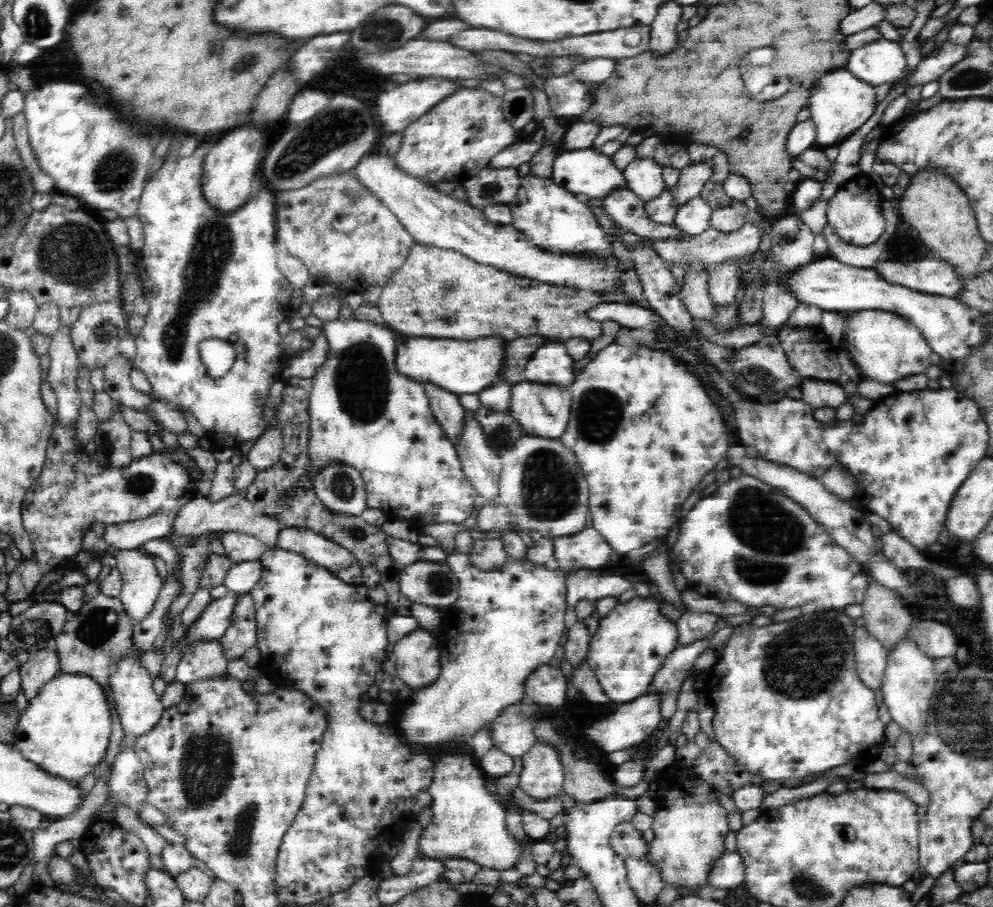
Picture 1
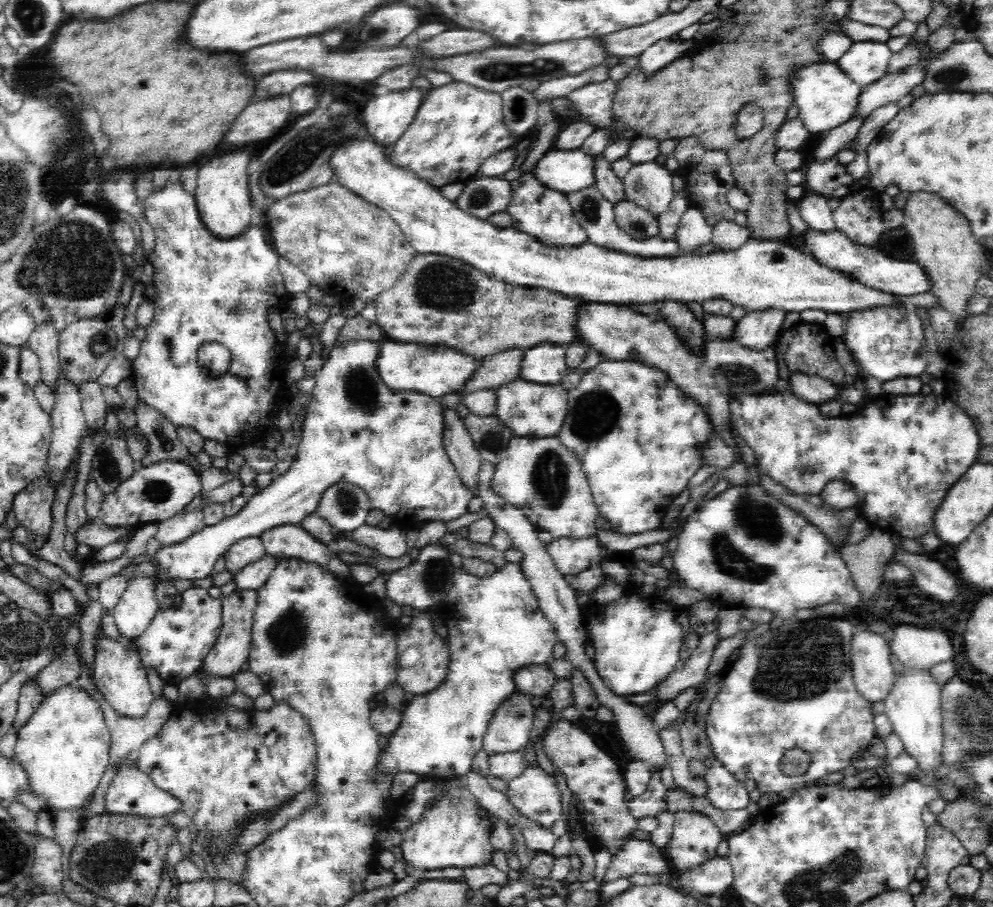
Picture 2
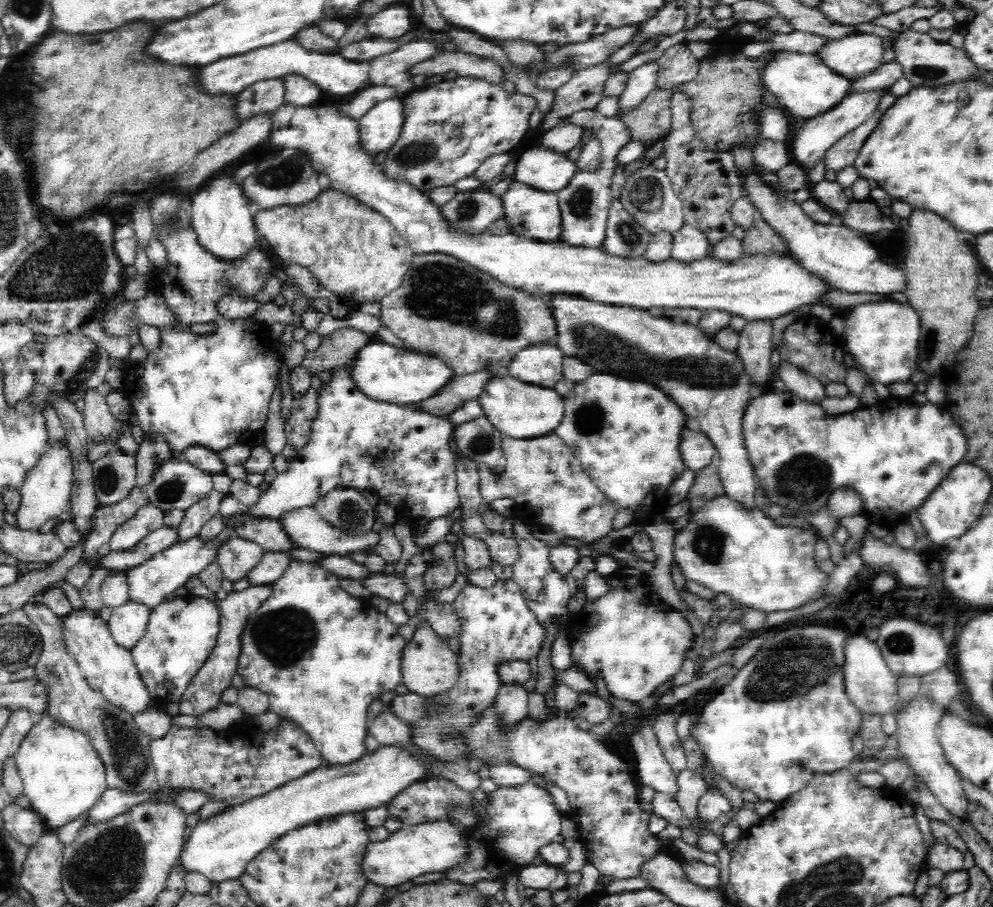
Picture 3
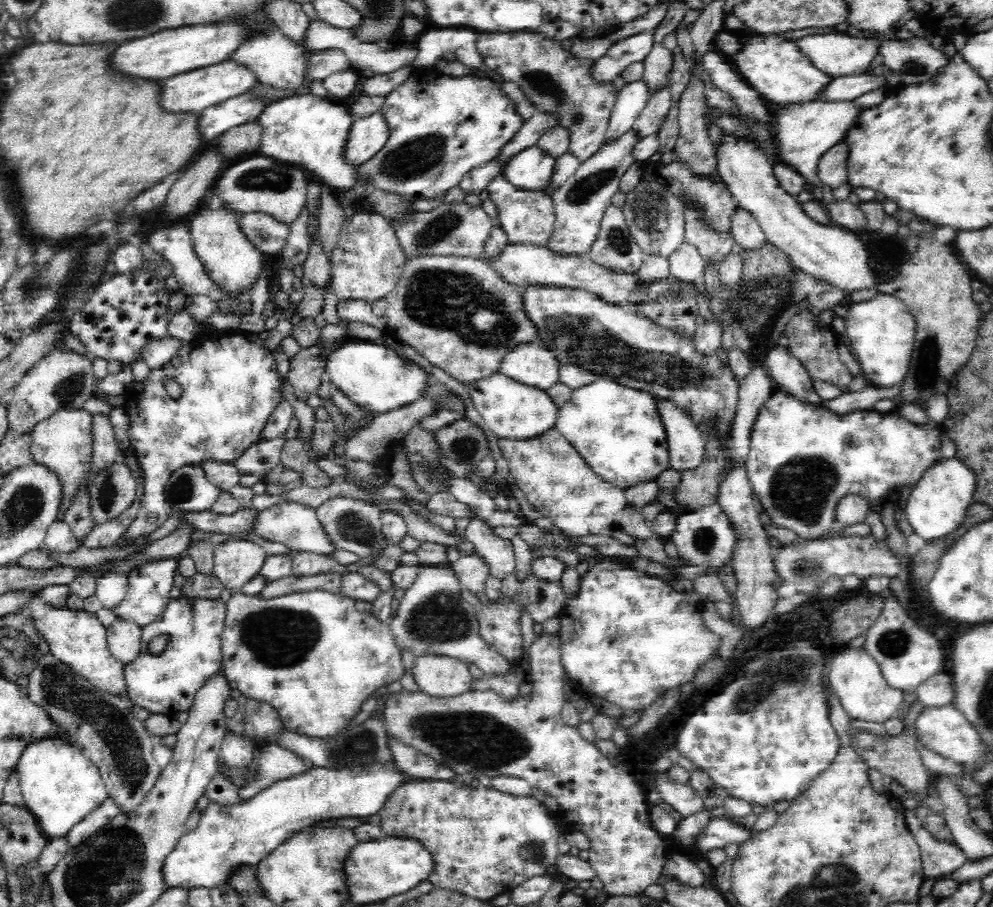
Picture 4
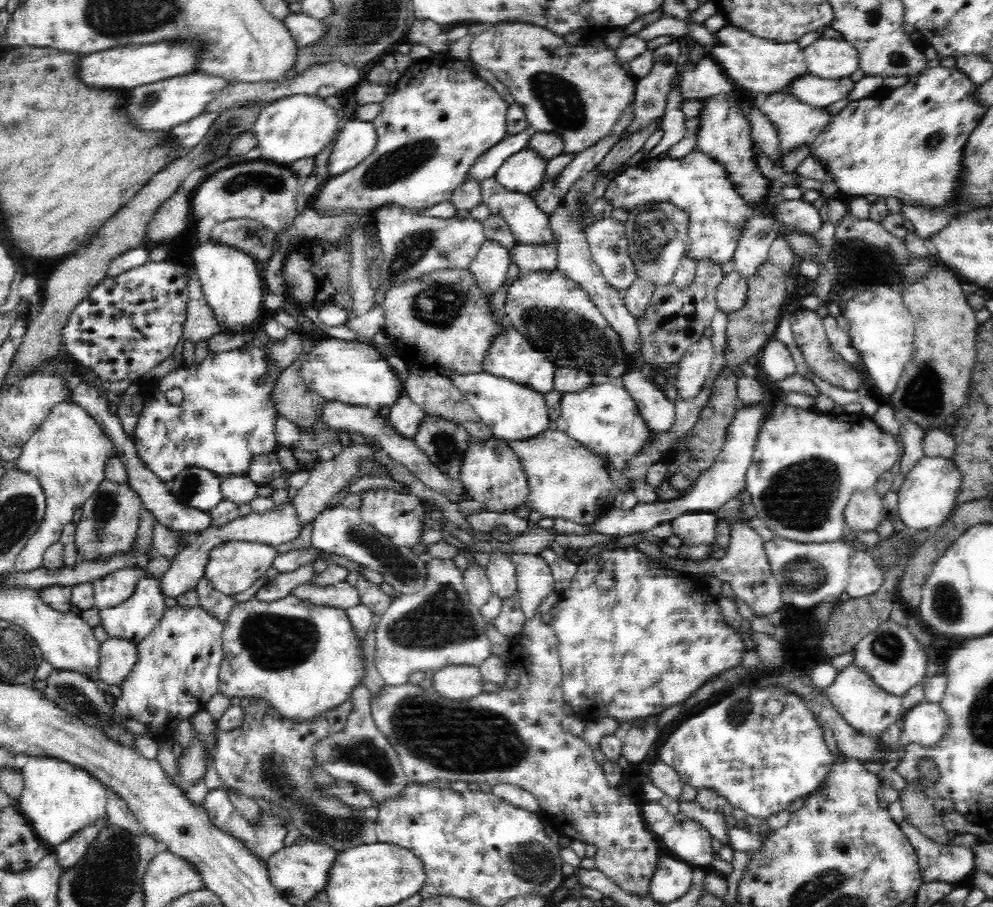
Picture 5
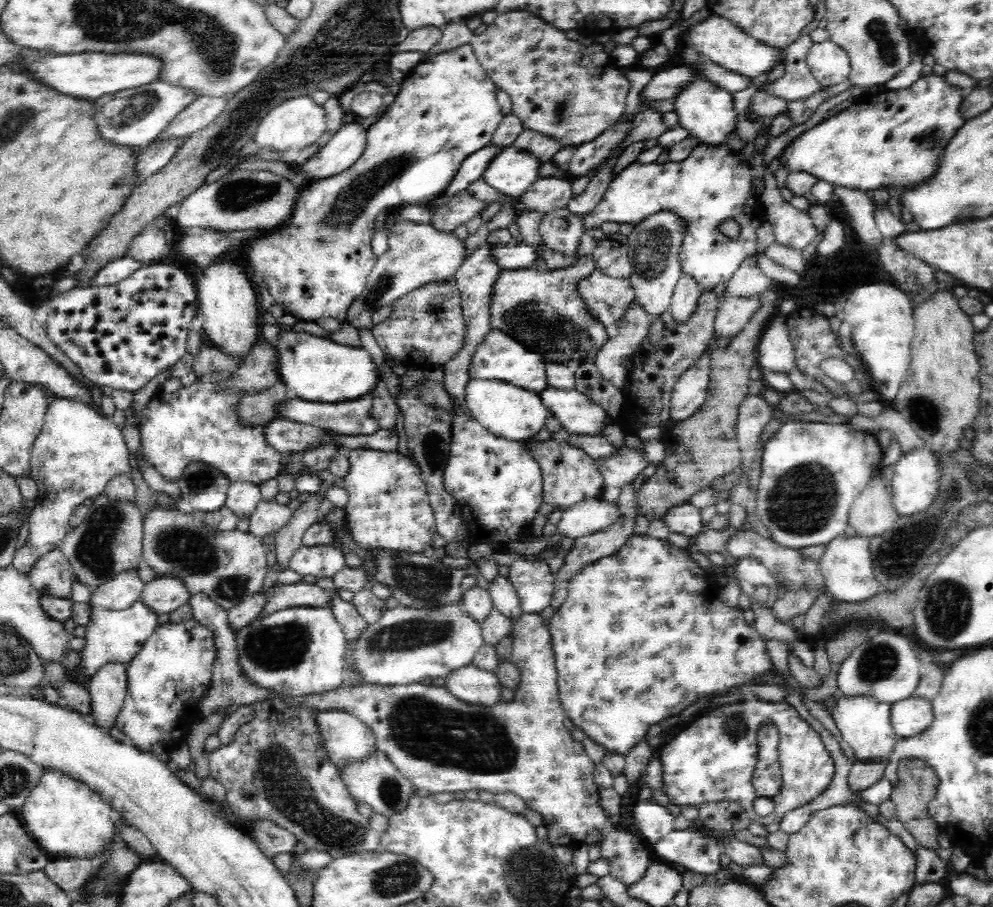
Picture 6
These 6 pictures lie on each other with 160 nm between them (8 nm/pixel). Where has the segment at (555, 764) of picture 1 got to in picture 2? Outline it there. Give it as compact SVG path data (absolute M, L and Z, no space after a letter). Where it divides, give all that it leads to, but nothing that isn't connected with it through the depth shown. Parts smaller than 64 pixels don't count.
M526 768L518 778L514 778L507 782L506 797L512 803L512 807L520 815L526 817L534 823L538 823L540 827L551 830L557 820L562 820L564 814L561 809L561 793L557 787L557 781L554 781L544 770L540 768Z

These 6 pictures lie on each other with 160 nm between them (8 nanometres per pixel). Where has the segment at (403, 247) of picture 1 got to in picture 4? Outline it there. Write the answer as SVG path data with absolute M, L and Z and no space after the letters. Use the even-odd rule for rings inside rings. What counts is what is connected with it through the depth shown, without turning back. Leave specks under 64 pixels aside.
M360 212L360 214L354 214L354 218L350 218L344 224L340 240L338 240L338 250L330 258L330 264L331 280L328 284L329 291L333 292L338 300L367 300L372 303L374 300L381 299L382 296L387 296L392 290L395 290L405 265L404 250L400 249L394 227L384 215L378 212L373 212L372 214ZM246 213L240 216L240 231L258 249L262 256L276 256L286 244L290 228L264 213Z

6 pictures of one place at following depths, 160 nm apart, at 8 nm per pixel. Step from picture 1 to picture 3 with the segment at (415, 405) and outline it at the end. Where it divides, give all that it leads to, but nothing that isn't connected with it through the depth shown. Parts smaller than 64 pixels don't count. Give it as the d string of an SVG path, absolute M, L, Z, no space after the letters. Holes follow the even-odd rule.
M350 364L340 366L334 372L330 384L322 386L320 398L317 398L317 417L311 426L309 441L300 449L296 458L291 460L286 474L272 481L268 491L264 491L258 504L248 510L252 518L280 519L289 510L314 507L339 485L345 488L360 488L360 492L370 490L384 498L388 506L398 512L399 520L412 524L416 519L434 519L446 517L460 507L460 496L457 486L455 455L450 449L450 437L455 428L447 416L424 413L414 409L413 404L396 405L380 402L366 397L356 389L350 374ZM228 528L214 542L205 542L198 537L190 538L186 542L174 543L140 566L130 568L124 572L127 580L128 601L146 605L148 611L151 612L160 603L166 601L168 594L174 593L180 586L184 586L188 578L197 577L212 562L215 562L218 546L230 539L232 539L232 530L228 530Z

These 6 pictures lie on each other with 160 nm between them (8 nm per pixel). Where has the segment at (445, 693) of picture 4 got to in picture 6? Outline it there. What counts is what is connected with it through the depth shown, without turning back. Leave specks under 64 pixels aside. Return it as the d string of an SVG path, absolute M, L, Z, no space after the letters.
M470 664L452 671L452 674L446 677L445 688L462 702L492 706L501 702L504 686L494 671Z

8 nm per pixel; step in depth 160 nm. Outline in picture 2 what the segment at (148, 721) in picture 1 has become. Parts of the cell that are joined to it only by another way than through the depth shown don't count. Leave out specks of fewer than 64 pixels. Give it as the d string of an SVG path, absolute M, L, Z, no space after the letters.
M96 634L93 646L94 660L90 667L92 682L104 697L104 700L122 716L140 718L148 712L151 702L155 699L148 687L146 669L140 662L136 650L126 647L126 644Z

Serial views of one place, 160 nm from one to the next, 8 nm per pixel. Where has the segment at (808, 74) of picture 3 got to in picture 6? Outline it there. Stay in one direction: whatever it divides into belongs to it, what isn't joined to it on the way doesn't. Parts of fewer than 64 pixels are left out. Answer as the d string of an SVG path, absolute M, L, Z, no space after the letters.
M711 11L706 19L696 22L690 29L686 30L683 39L688 39L688 43L698 53L715 62L716 65L720 65L722 69L732 71L732 73L748 79L755 79L764 72L770 73L776 64L782 60L782 57L786 55L785 50L765 46L759 40L744 34L743 30L734 26L726 18Z

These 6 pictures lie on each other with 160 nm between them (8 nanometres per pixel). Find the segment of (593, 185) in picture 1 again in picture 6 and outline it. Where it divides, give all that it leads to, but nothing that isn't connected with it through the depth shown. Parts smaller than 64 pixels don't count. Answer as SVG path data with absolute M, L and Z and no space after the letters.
M513 145L503 148L503 150L494 156L484 168L482 179L496 189L498 193L503 194L506 198L517 198L524 194L524 190L531 186L535 178L538 178L538 168L541 162L532 154L518 151Z

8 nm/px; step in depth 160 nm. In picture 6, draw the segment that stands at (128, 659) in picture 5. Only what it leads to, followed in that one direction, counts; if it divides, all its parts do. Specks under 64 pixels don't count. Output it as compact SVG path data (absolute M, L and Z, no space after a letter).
M106 663L100 668L87 687L92 725L106 730L115 726L126 690L126 671L122 663Z

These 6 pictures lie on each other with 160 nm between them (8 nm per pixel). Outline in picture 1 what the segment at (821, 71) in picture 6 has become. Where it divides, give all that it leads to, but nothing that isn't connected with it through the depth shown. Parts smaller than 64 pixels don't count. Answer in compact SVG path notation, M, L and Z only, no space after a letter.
M879 39L852 50L844 69L876 87L895 82L903 74L905 66L907 62L900 42Z

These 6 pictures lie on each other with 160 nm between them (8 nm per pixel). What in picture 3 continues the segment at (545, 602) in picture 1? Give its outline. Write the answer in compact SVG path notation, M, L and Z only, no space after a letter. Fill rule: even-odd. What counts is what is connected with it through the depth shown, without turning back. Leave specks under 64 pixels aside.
M497 580L495 585L482 589L470 583L453 602L453 612L460 623L460 654L457 656L460 674L451 689L432 696L444 710L420 718L411 729L411 740L420 748L423 756L439 758L443 762L459 762L464 753L462 730L478 720L480 712L495 704L496 692L500 689L500 678L496 666L500 662L526 661L540 652L544 642L545 628L536 621L532 611L524 602L520 587L514 580L505 583ZM394 745L380 746L372 754L364 754L348 765L328 766L326 764L326 766L312 770L310 773L304 774L304 777L278 786L262 796L242 802L240 805L228 807L223 812L216 813L206 819L201 819L192 829L191 836L185 840L177 862L180 862L184 874L202 873L212 883L238 880L241 874L244 874L245 866L283 834L340 813L364 812L370 808L387 805L401 790L408 788L415 782L430 778L430 774L429 768L425 768L411 754L411 750L400 749Z

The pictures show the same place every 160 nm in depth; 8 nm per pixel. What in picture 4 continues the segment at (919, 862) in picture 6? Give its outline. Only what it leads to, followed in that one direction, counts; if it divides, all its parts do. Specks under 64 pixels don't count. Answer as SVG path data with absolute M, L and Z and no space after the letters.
M913 812L906 818L906 826L919 846L922 872L926 880L940 880L969 861L954 842L938 840L926 830Z

